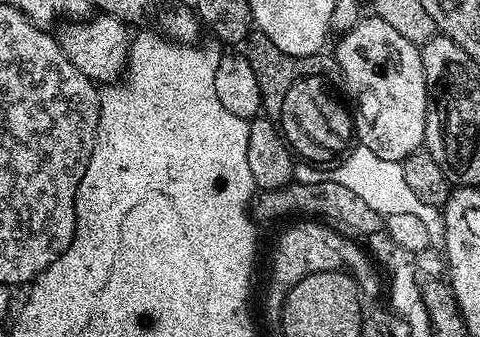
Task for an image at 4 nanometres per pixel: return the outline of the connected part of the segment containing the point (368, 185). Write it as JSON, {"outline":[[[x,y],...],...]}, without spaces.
{"outline":[[[364,146],[354,147],[339,163],[331,178],[350,188],[358,195],[367,206],[371,206],[382,216],[393,213],[405,213],[418,216],[425,222],[429,230],[432,243],[439,244],[443,240],[443,216],[438,206],[426,206],[422,200],[413,196],[409,184],[405,181],[405,174],[400,163],[383,160],[376,153],[370,152]]]}

